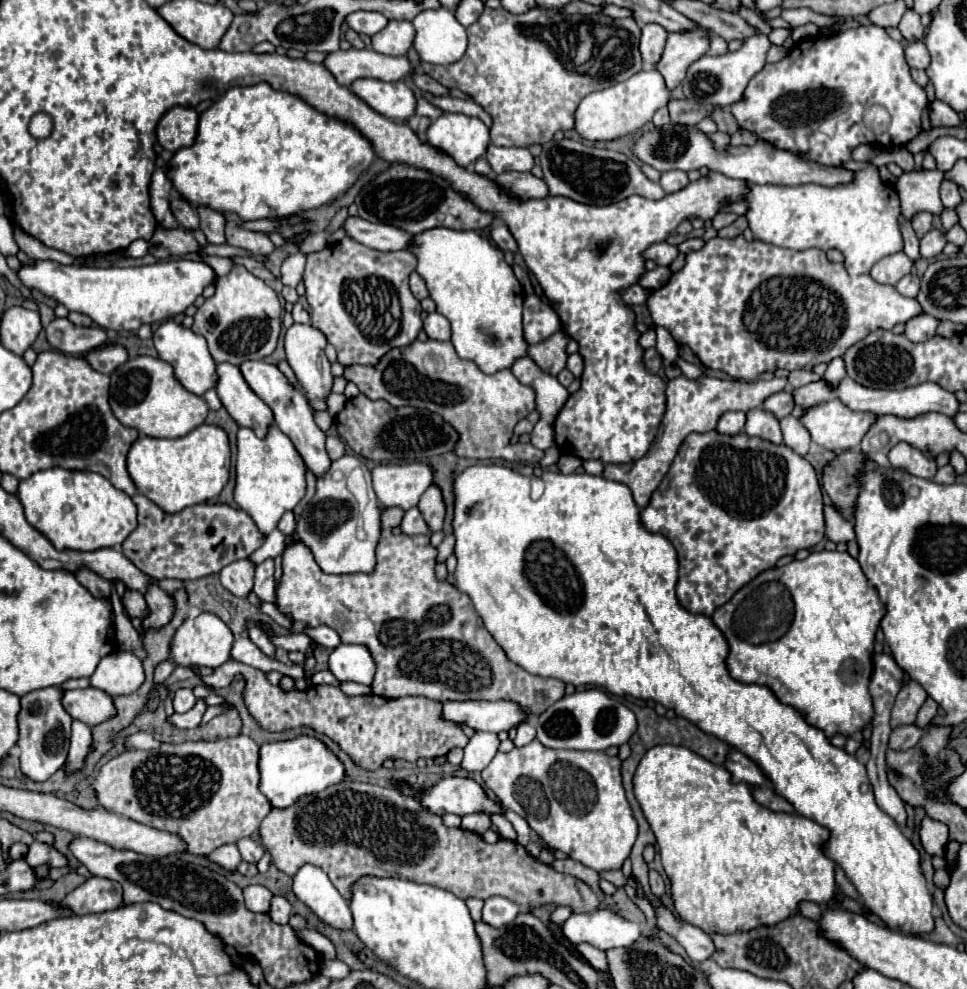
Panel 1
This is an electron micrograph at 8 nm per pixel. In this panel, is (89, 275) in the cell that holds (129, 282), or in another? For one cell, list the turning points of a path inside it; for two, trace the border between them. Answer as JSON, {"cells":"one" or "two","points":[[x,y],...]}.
{"cells":"one","points":[[109,275]]}

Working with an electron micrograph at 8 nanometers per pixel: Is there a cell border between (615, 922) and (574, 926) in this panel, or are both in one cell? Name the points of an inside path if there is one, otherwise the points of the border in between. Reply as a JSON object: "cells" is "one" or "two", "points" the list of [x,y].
{"cells":"one","points":[[595,927]]}

